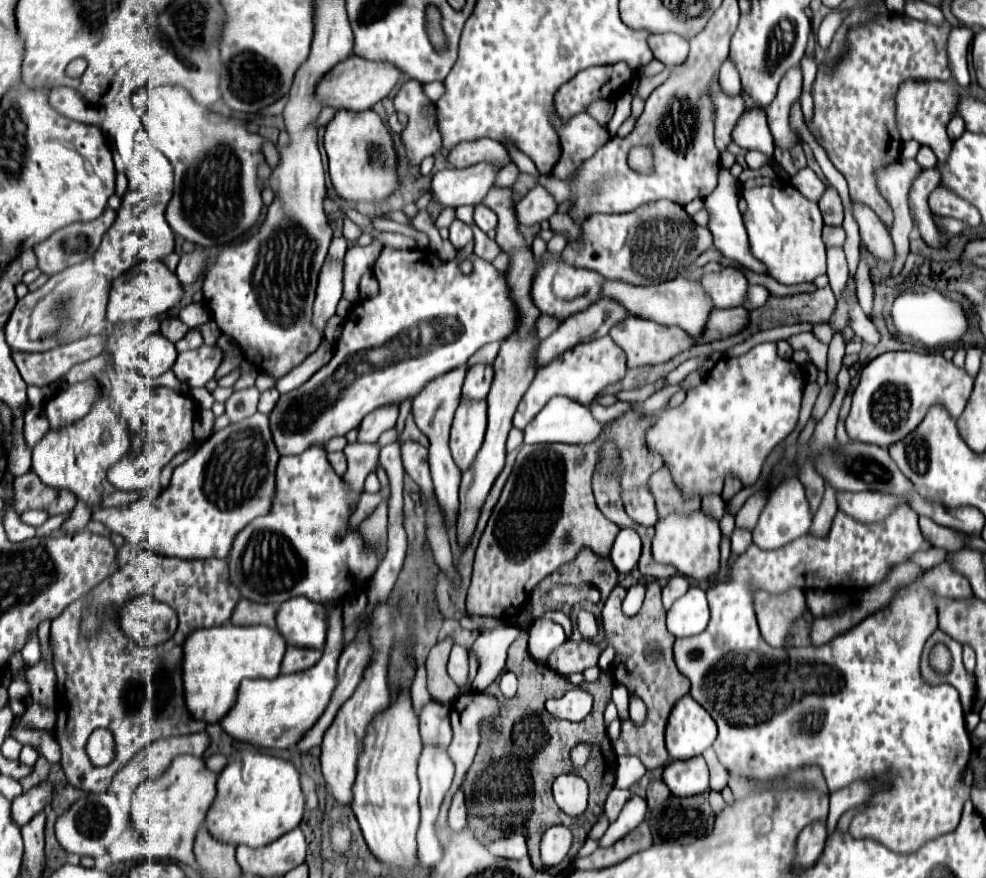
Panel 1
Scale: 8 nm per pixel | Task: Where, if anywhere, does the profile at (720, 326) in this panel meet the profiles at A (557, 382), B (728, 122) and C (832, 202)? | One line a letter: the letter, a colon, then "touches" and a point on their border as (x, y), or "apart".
A: apart
B: apart
C: apart

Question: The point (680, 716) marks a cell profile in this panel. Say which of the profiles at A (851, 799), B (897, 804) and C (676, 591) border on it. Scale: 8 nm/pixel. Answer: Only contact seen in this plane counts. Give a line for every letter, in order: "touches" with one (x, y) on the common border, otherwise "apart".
A: apart
B: touches (702, 707)
C: apart

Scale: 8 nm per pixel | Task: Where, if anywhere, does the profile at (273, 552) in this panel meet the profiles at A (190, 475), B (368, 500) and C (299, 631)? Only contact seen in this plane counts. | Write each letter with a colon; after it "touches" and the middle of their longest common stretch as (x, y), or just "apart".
A: touches (259, 516)
B: touches (353, 513)
C: touches (301, 595)

